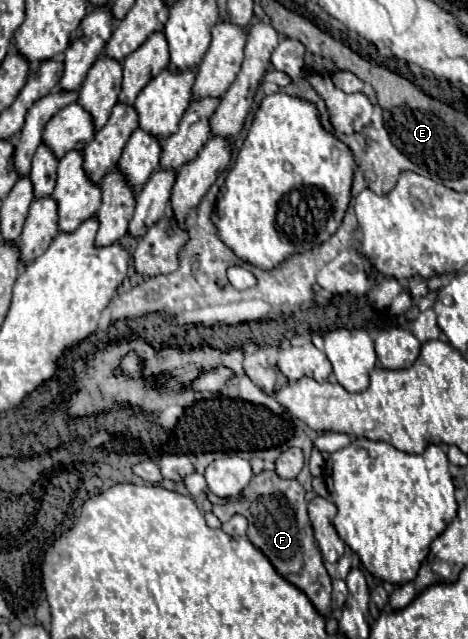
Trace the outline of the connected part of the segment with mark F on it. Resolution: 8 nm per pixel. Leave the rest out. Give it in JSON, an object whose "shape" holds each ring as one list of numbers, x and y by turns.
{"shape":[[260,472,256,474,248,488,242,492,244,500,240,502,238,496,230,498,226,506,214,506,212,512,218,516,220,522,228,522,234,514,242,514,248,520,248,540,260,548,266,558,272,562,276,572,298,590,302,590,312,606,328,620,330,616,330,592,332,592,332,578,328,576,322,554,314,542,312,526,306,512,304,488,298,480,282,480,276,472]]}

